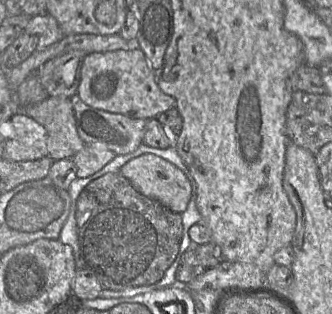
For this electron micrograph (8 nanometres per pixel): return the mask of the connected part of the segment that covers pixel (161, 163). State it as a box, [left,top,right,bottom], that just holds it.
[120,154,191,213]

